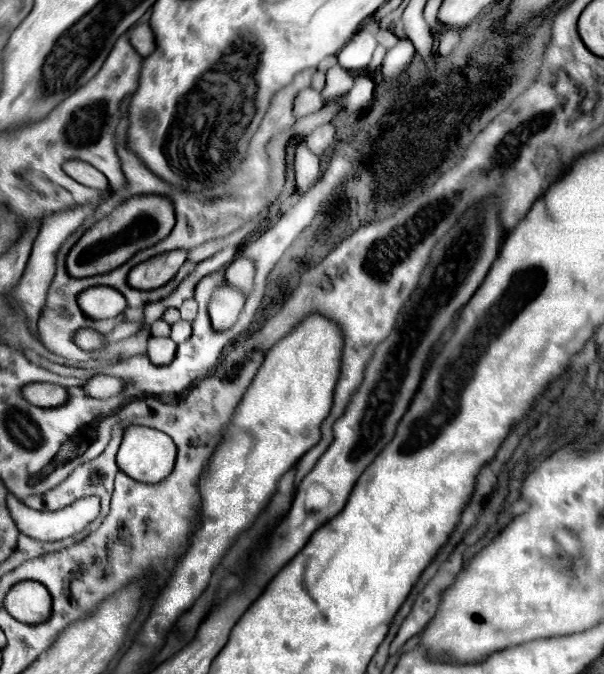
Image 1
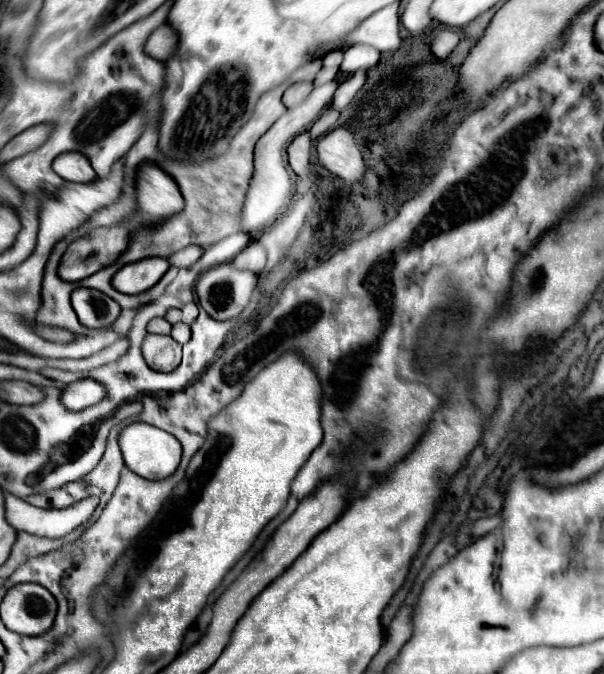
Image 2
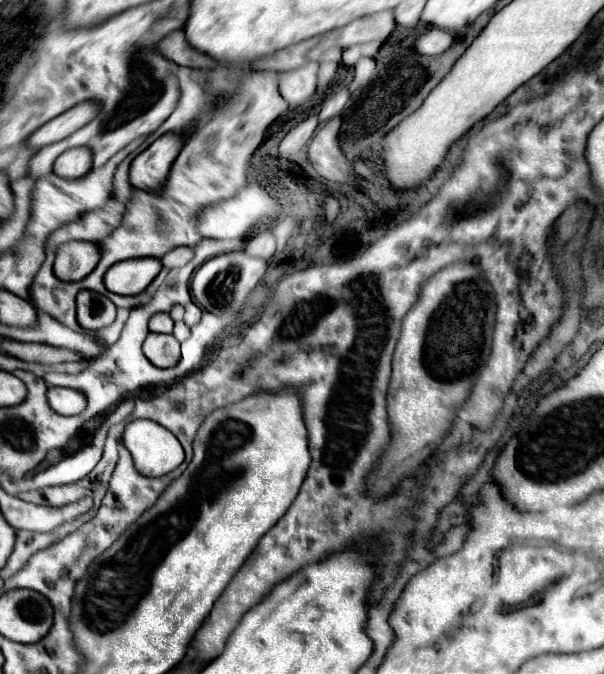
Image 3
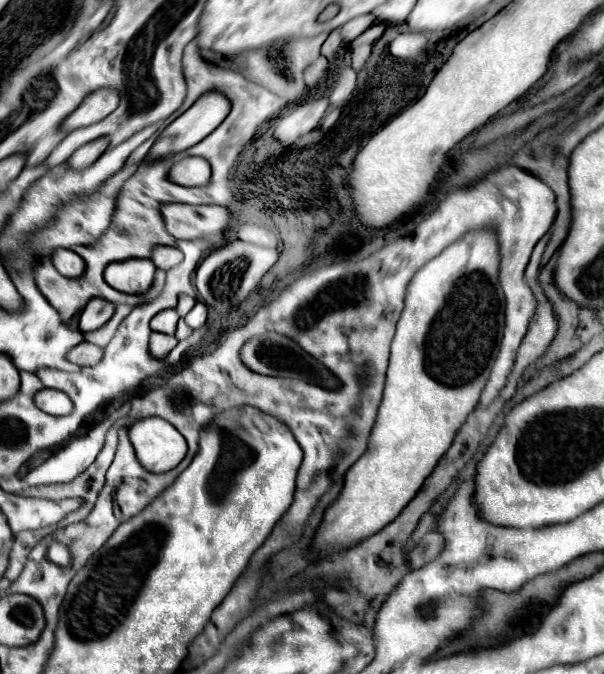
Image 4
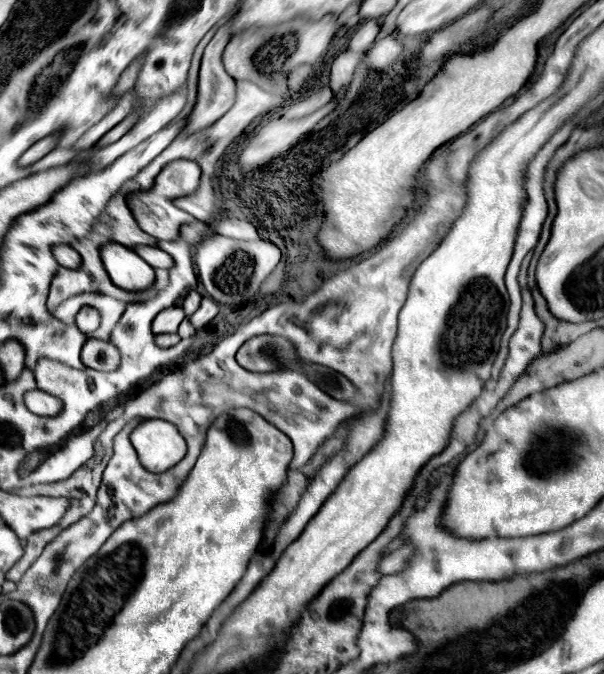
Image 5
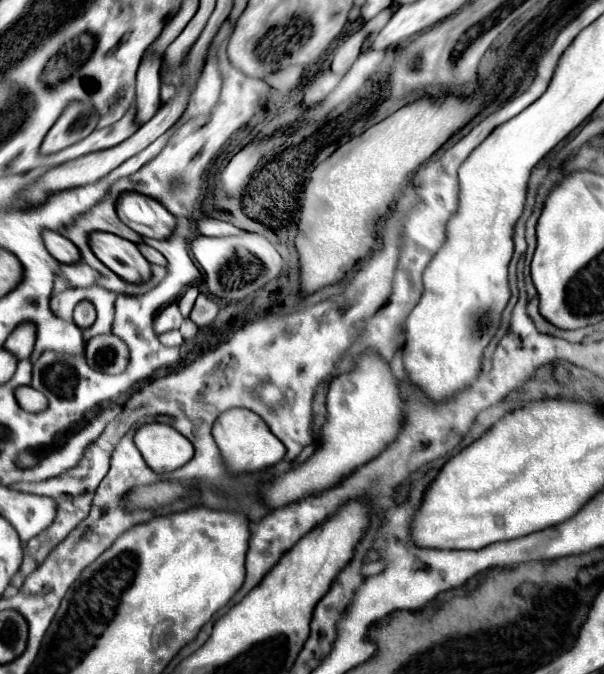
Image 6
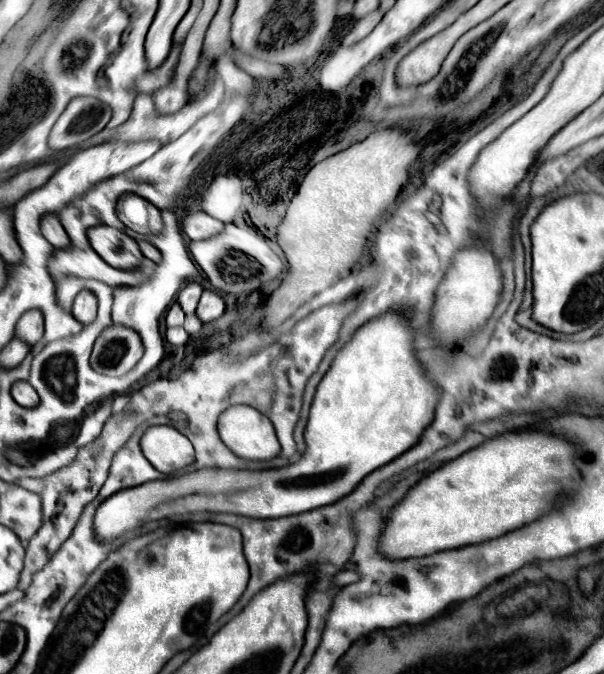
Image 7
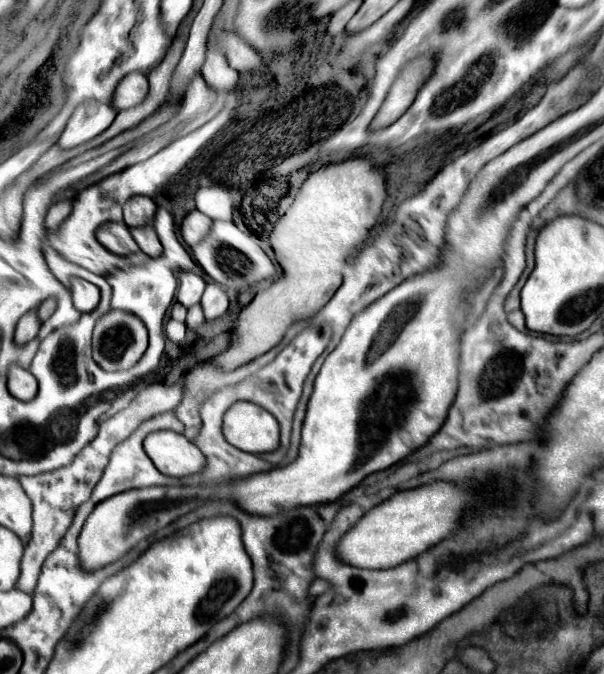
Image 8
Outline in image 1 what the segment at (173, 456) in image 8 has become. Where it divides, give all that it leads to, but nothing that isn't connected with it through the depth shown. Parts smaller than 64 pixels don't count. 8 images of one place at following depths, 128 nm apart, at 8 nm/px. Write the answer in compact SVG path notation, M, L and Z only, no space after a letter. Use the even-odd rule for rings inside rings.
M130 426L122 436L122 444L116 460L118 460L118 468L126 472L132 480L154 484L158 480L164 480L172 472L174 460L176 460L176 446L172 438L160 430L154 430L148 426Z

